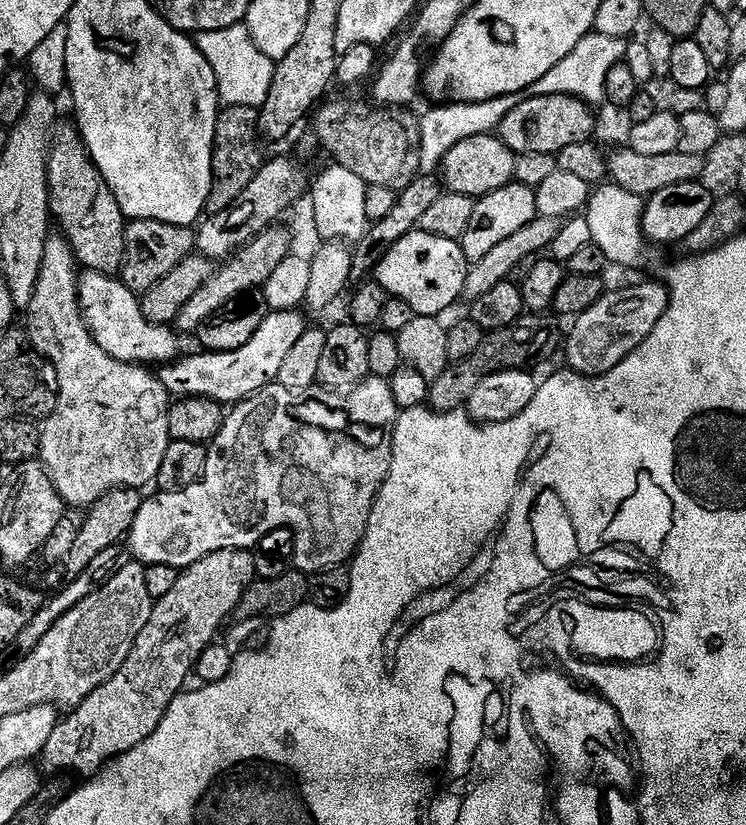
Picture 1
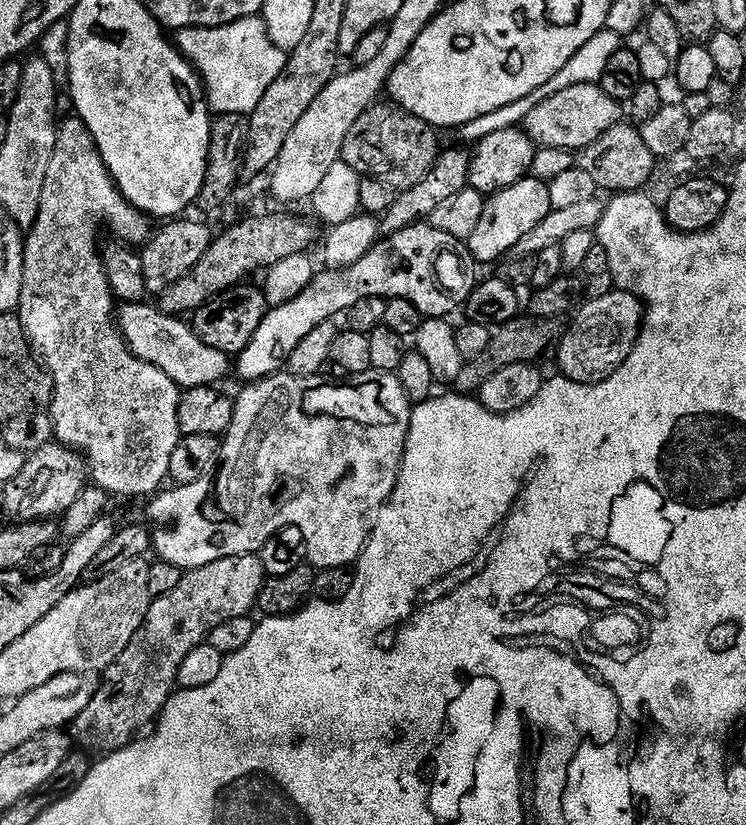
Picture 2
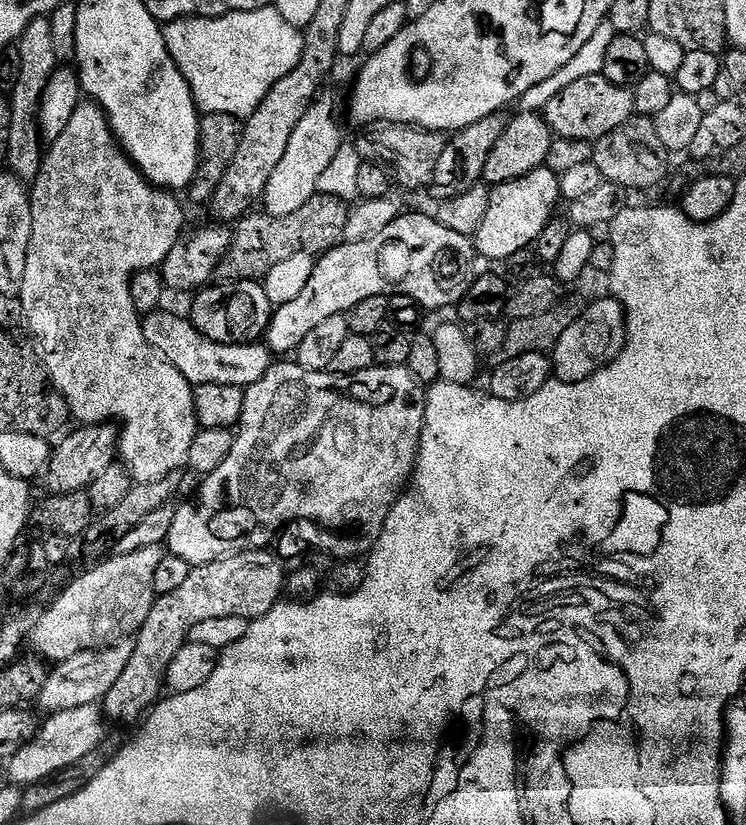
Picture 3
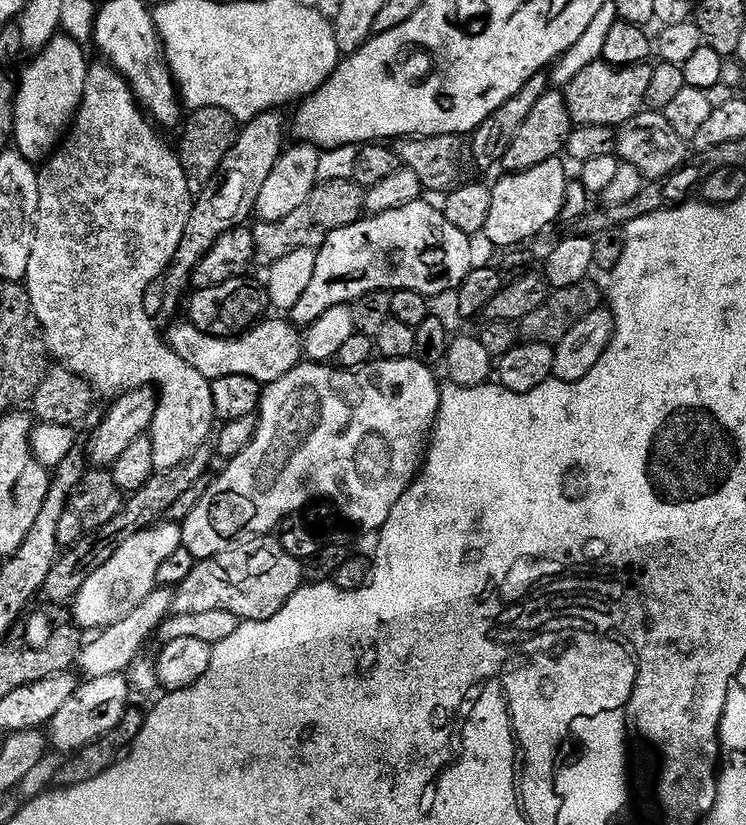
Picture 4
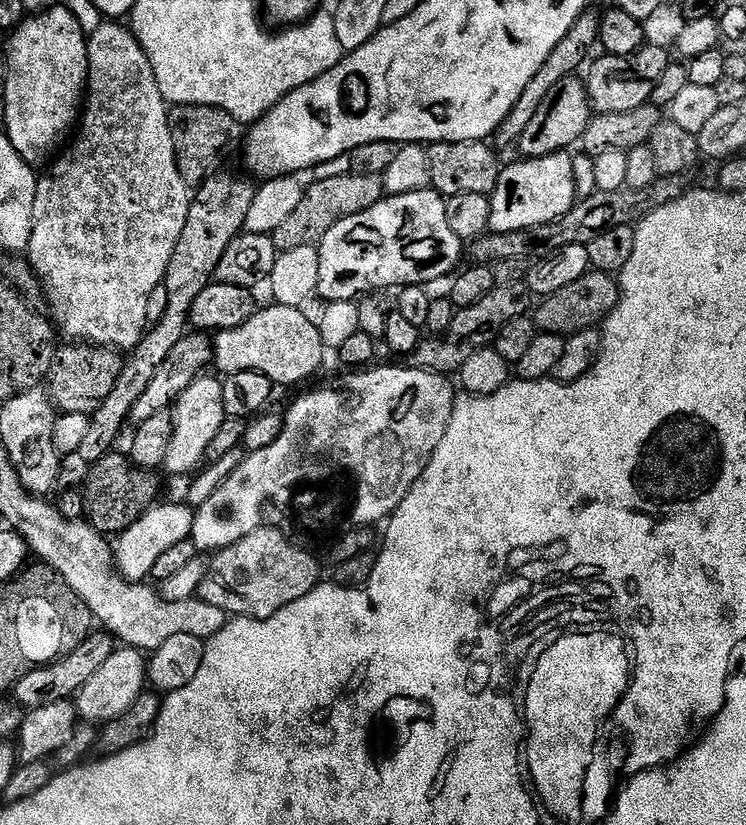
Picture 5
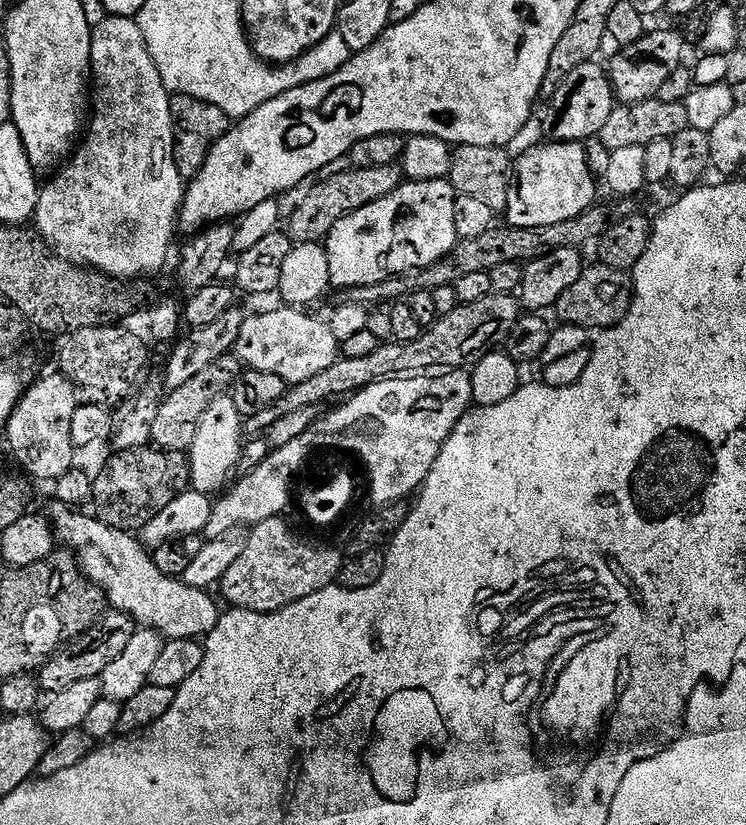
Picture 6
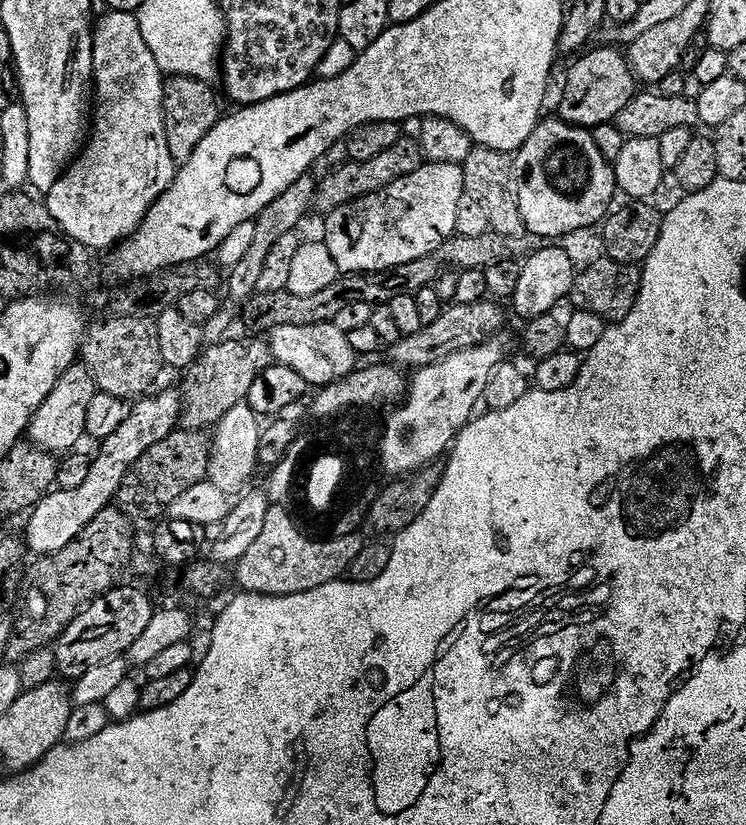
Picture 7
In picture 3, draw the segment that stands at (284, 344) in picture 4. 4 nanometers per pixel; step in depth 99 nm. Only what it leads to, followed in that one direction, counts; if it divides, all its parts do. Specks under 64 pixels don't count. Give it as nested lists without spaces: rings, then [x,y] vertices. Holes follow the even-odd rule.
[[[161,310],[143,317],[146,342],[158,350],[177,368],[192,385],[218,382],[218,386],[238,386],[247,390],[254,382],[263,378],[274,363],[273,353],[267,343],[219,344],[210,342],[192,325],[191,319],[175,316],[172,312]]]

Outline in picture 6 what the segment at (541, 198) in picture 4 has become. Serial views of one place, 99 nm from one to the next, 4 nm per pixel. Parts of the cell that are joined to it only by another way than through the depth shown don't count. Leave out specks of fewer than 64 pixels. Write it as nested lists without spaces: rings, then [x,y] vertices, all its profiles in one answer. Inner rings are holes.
[[[547,143],[515,157],[506,209],[507,223],[513,228],[545,228],[554,226],[554,222],[570,222],[570,218],[578,218],[578,214],[597,203],[598,180],[590,170],[583,143]]]

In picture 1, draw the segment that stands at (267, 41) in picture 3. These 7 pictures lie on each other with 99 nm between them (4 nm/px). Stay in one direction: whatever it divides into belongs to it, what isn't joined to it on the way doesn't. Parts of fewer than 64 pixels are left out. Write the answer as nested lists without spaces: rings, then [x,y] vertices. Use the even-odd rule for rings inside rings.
[[[243,23],[230,26],[226,30],[210,30],[199,33],[195,37],[198,50],[210,62],[210,70],[214,70],[216,89],[220,95],[221,105],[250,106],[261,108],[266,102],[266,94],[270,94],[270,82],[274,82],[276,64],[254,46],[247,27]]]

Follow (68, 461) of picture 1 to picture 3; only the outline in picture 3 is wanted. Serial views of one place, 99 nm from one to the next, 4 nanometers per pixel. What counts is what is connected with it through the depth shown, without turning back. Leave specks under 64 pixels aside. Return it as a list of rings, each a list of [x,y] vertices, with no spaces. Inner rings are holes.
[[[81,102],[71,115],[66,130],[59,135],[57,141],[47,145],[44,162],[40,165],[40,172],[31,185],[30,195],[32,198],[32,229],[30,230],[30,246],[26,254],[26,274],[22,278],[22,290],[18,299],[24,311],[27,331],[34,341],[36,351],[40,354],[40,363],[44,365],[47,379],[51,387],[66,398],[72,411],[73,421],[84,426],[119,422],[122,427],[119,429],[118,456],[129,474],[132,475],[133,481],[138,484],[158,482],[158,478],[166,478],[166,474],[185,467],[190,442],[194,442],[198,431],[194,394],[192,393],[194,385],[166,357],[158,354],[158,350],[154,350],[150,342],[146,342],[143,319],[139,310],[134,306],[134,298],[130,298],[130,282],[132,277],[137,276],[139,272],[159,269],[163,265],[166,254],[170,254],[170,250],[174,250],[174,246],[182,239],[183,232],[180,231],[184,228],[184,208],[180,205],[179,198],[176,197],[179,195],[156,187],[141,174],[136,163],[130,156],[127,156],[116,135],[112,133],[112,127],[108,125],[108,116],[95,102]]]

